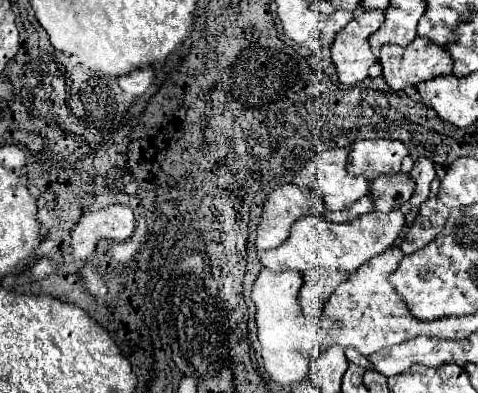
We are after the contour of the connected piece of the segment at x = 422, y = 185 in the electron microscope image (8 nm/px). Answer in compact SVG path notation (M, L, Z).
M421 157L421 159L415 161L409 175L417 183L417 191L415 191L415 195L413 195L413 199L409 203L411 203L411 207L419 207L429 197L429 183L435 179L435 165L433 165L431 159Z

